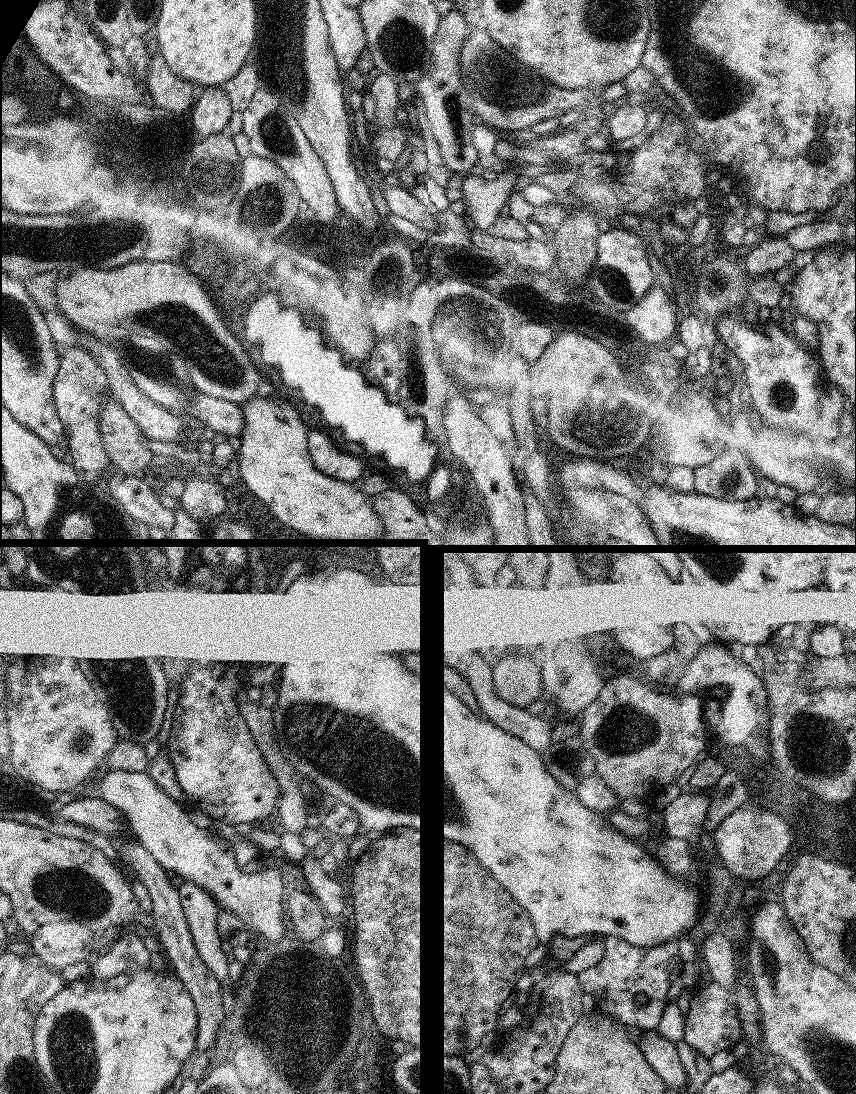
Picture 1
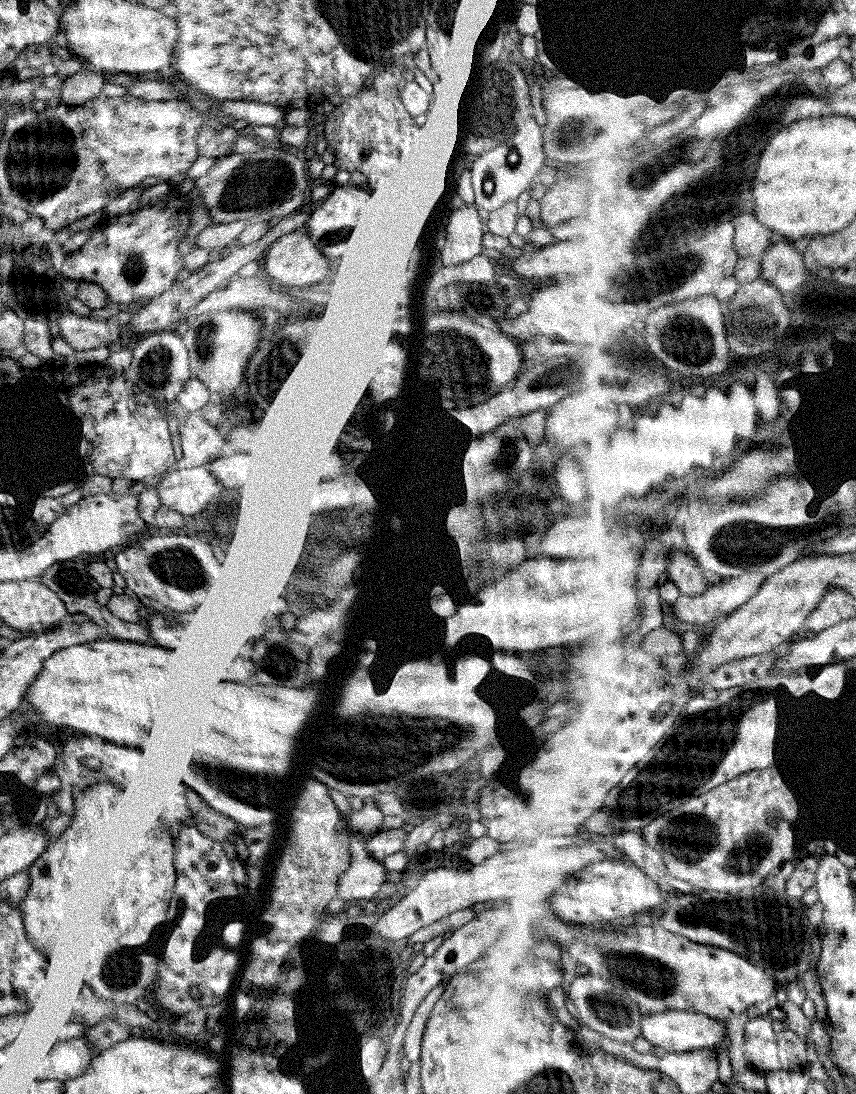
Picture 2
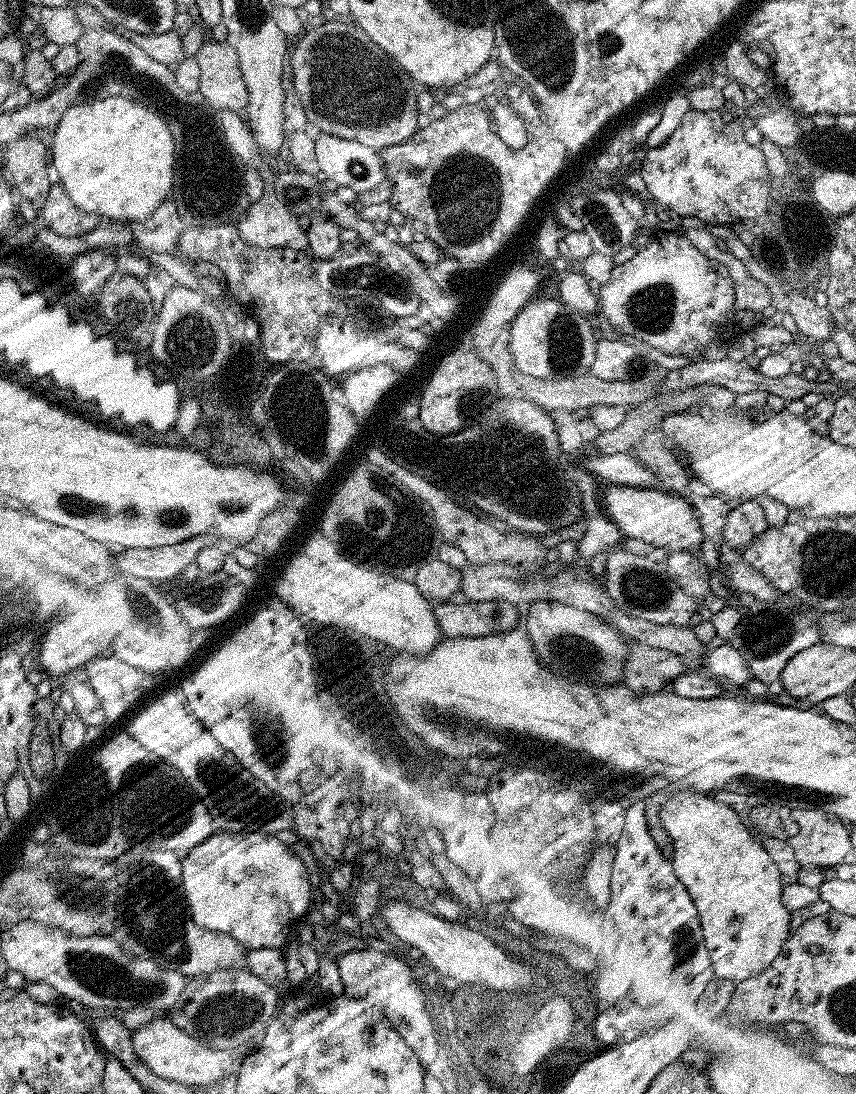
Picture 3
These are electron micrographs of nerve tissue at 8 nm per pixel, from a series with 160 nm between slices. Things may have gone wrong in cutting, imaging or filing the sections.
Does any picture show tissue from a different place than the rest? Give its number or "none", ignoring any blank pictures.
none

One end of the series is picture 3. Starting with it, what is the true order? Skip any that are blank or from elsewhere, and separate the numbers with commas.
3, 2, 1

